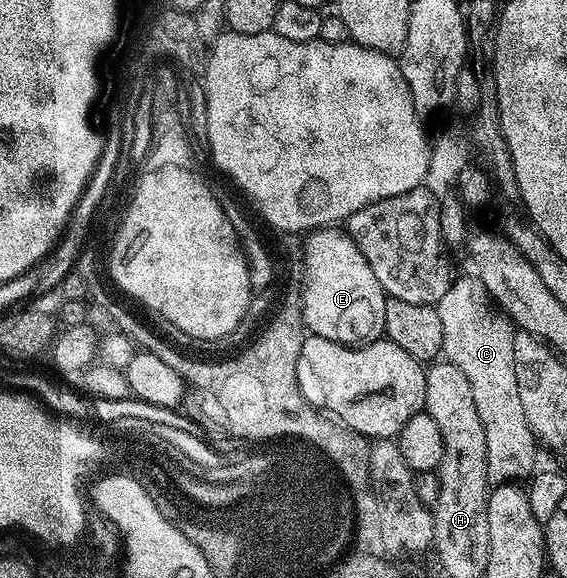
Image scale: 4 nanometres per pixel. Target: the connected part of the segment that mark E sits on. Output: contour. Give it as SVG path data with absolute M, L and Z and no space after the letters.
M328 226L314 229L304 240L307 240L303 244L303 272L307 281L301 295L304 329L312 336L329 338L329 342L348 346L372 344L380 339L385 333L385 306L389 297L353 238L342 227Z

